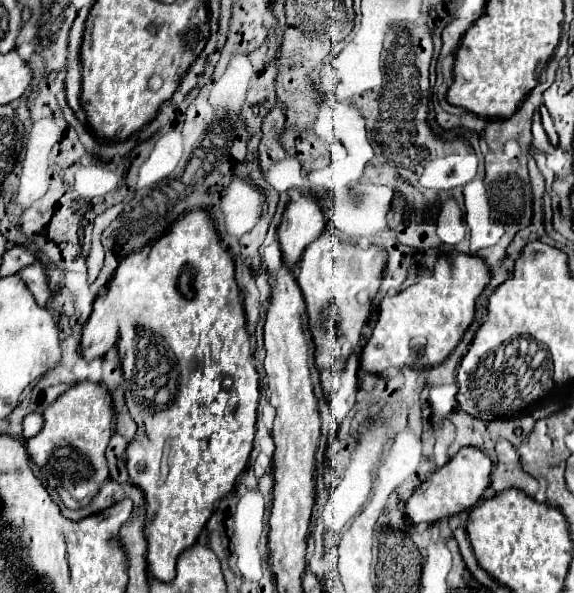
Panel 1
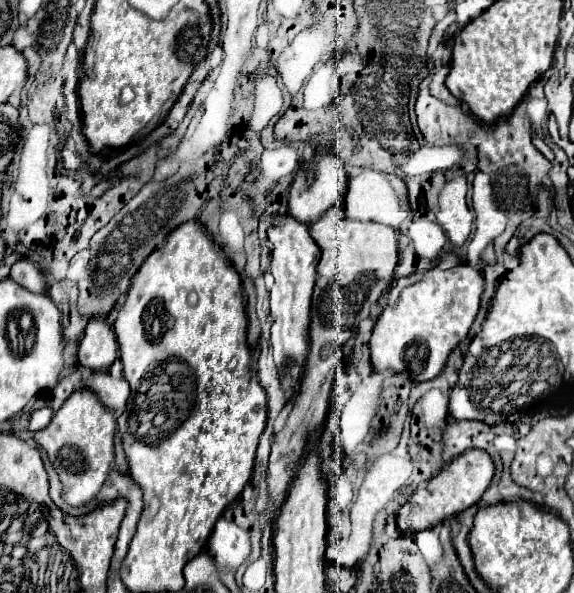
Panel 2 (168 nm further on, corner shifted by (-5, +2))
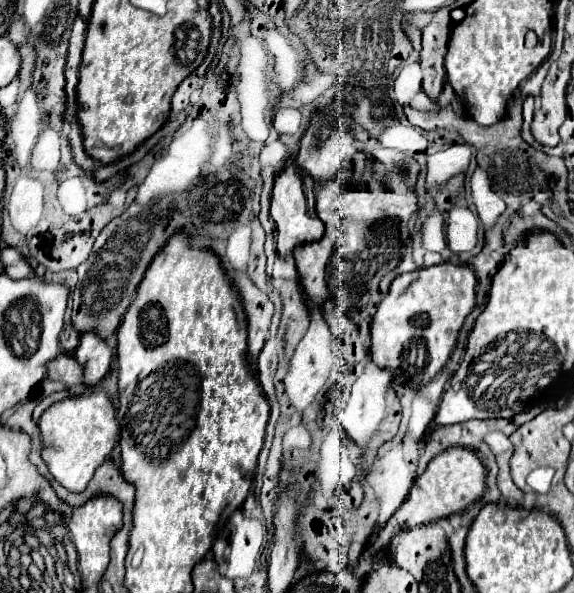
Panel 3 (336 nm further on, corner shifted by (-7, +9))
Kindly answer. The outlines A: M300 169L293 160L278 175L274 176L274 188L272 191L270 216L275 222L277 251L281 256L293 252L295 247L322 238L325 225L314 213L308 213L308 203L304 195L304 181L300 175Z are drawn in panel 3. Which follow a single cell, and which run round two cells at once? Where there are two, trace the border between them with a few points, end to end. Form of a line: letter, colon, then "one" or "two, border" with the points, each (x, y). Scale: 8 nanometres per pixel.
A: one

